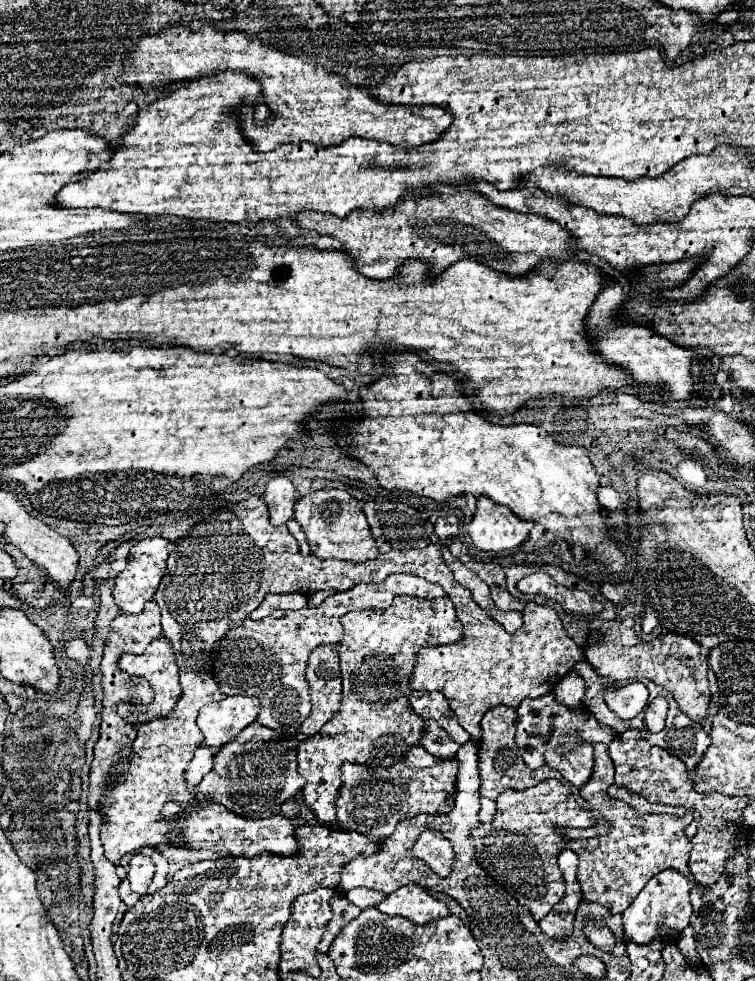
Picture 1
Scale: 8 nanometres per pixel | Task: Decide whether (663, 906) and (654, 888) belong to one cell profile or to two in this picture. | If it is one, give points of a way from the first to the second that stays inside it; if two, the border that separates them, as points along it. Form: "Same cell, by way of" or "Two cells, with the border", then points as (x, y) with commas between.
Same cell, by way of (656, 899)

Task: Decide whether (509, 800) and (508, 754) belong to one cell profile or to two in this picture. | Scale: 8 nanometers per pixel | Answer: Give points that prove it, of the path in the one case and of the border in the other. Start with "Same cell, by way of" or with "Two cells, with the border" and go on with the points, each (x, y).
Two cells, with the border (496, 802), (496, 799), (505, 790), (511, 788), (524, 790), (548, 779), (558, 779), (570, 788), (575, 801), (582, 810)

